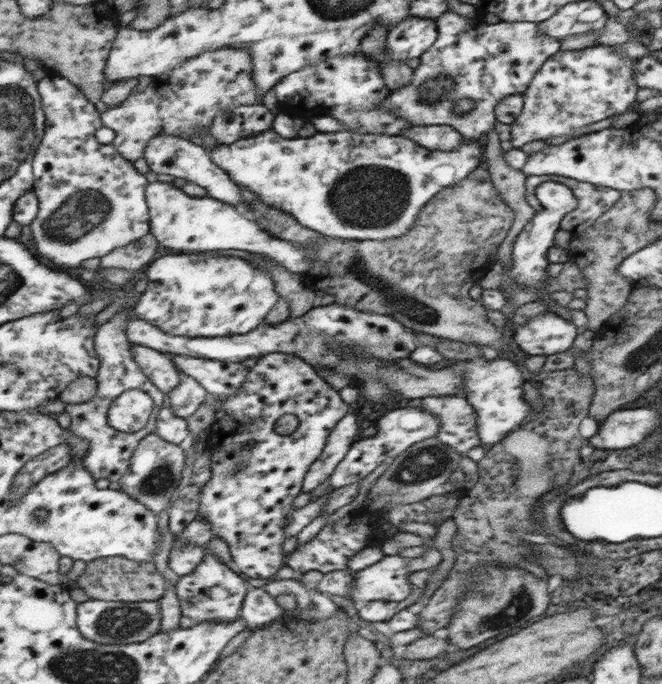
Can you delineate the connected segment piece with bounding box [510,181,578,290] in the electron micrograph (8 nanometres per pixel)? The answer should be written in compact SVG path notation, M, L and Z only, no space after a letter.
M548 181L542 183L536 189L536 197L542 203L542 210L536 211L534 218L522 228L522 232L516 236L512 249L512 269L510 269L511 280L516 284L525 284L528 288L544 289L550 275L548 275L548 250L554 248L554 234L560 228L562 216L578 207L578 200L574 192L566 185L559 182Z

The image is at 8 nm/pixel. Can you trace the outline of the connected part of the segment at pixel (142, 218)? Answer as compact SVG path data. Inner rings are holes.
M46 76L41 80L39 84L40 93L43 94L43 105L47 111L47 131L45 138L42 141L42 146L37 150L36 155L36 193L41 202L40 216L31 224L31 228L34 232L34 242L40 250L40 256L52 264L58 264L60 268L62 266L68 266L68 268L80 268L86 260L92 260L92 258L104 258L108 254L112 254L114 250L122 249L124 246L131 245L132 242L137 242L141 238L147 237L152 233L152 215L151 206L147 199L148 186L152 183L147 177L147 174L141 174L138 172L138 168L134 166L132 160L128 160L118 150L118 147L113 143L102 144L98 140L98 130L104 128L103 113L96 108L96 103L92 102L88 98L87 94L82 91L75 83L72 83L68 78L54 78L54 76Z

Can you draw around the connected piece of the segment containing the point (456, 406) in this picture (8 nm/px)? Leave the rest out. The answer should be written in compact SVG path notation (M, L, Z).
M426 396L420 402L420 407L431 412L443 424L441 432L434 436L438 441L463 453L482 446L476 409L465 396Z

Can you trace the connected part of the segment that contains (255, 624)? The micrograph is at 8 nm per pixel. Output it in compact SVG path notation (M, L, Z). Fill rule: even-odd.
M265 586L256 587L248 593L242 617L249 623L250 628L255 629L282 619L284 611Z

